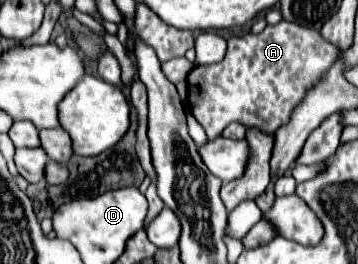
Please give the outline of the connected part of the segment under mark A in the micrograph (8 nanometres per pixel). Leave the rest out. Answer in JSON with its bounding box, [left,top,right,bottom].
[188,21,342,139]

